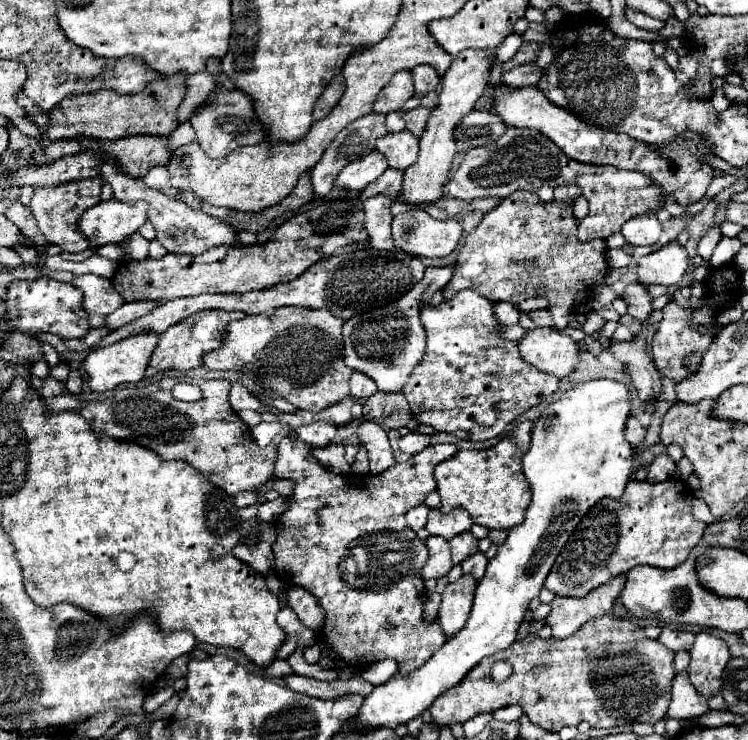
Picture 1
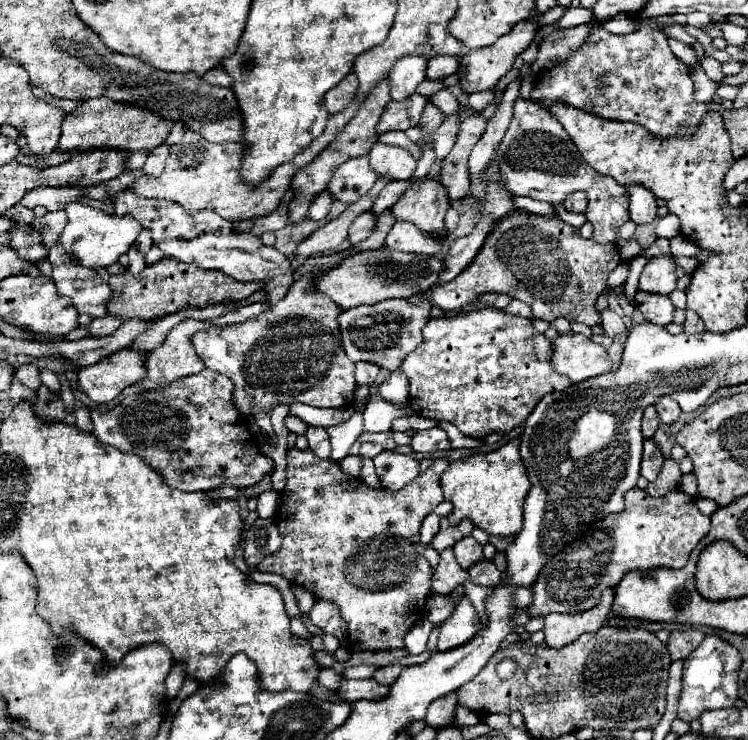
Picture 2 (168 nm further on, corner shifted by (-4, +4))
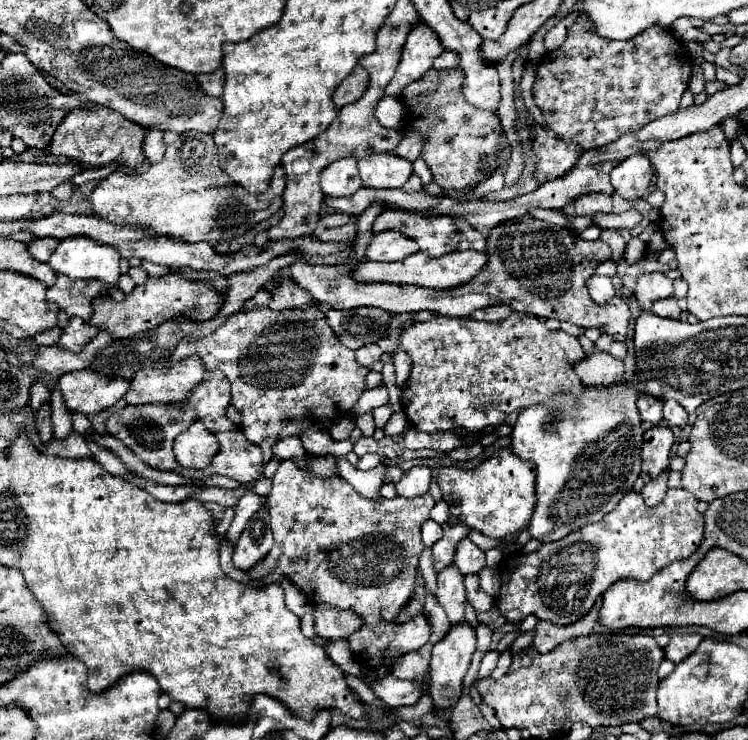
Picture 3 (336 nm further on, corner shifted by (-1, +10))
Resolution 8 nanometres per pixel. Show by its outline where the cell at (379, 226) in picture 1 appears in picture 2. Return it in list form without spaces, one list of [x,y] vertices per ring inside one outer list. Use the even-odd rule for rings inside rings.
[[[364,212],[358,220],[354,220],[350,226],[350,232],[348,232],[350,242],[356,244],[356,242],[366,240],[376,230],[376,220],[378,218],[374,216],[374,212]]]

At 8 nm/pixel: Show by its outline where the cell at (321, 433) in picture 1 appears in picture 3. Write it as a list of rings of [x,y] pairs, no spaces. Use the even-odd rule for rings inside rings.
[[[317,424],[309,426],[303,434],[301,434],[301,442],[305,446],[305,452],[311,456],[345,456],[353,450],[353,442],[351,440],[341,440],[335,442],[329,432]]]

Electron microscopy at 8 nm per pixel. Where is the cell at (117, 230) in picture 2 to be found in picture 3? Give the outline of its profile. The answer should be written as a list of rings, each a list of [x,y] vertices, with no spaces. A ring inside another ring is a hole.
[[[79,236],[61,240],[49,264],[55,272],[65,274],[71,280],[99,280],[103,282],[103,294],[109,294],[113,288],[119,288],[119,260],[115,248]]]

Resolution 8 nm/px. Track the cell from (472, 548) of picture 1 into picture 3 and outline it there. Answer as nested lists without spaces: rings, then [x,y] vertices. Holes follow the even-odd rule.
[[[469,538],[461,540],[455,552],[455,566],[463,576],[477,574],[485,566],[485,552],[479,550]]]

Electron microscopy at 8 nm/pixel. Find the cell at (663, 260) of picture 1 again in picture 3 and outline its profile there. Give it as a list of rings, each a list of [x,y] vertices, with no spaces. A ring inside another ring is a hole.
[[[661,272],[643,274],[637,280],[633,296],[637,298],[641,310],[649,310],[655,300],[663,300],[663,298],[671,298],[673,296],[673,282]]]

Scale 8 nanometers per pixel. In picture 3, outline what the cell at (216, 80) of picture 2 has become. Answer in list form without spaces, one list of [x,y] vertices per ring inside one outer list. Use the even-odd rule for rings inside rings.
[[[219,68],[219,70],[211,72],[211,74],[197,74],[195,82],[201,86],[201,90],[207,96],[221,98],[221,94],[223,94],[223,82],[225,82],[225,72],[223,72],[223,68]]]

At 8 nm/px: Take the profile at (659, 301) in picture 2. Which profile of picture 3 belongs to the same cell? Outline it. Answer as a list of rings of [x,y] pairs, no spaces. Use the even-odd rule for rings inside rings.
[[[667,298],[667,300],[655,302],[651,312],[659,314],[663,318],[671,318],[671,320],[679,320],[679,316],[681,316],[681,308],[677,306],[677,298]]]

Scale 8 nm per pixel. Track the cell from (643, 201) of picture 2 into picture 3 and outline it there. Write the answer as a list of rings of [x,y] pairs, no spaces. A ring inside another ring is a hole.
[[[639,154],[631,156],[631,160],[623,160],[623,164],[611,172],[611,184],[625,200],[637,200],[647,194],[653,176],[655,168],[651,166],[651,160],[645,154]]]

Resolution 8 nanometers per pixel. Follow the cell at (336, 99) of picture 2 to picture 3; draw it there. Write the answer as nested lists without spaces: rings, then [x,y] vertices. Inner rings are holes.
[[[357,64],[357,66],[353,68],[351,76],[349,76],[347,80],[343,80],[343,82],[339,84],[339,88],[335,90],[333,102],[335,102],[337,108],[343,108],[345,104],[351,104],[351,102],[359,100],[359,98],[365,94],[367,88],[369,88],[369,76],[367,76],[365,68],[361,68],[361,66]]]

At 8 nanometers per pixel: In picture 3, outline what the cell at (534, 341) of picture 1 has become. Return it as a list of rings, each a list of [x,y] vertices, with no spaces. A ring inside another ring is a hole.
[[[595,350],[591,356],[575,364],[575,372],[587,388],[609,388],[627,382],[623,360],[617,360],[601,350]]]

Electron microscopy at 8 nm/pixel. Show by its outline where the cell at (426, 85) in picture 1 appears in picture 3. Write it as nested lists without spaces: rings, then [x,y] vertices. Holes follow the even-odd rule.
[[[445,50],[441,56],[439,56],[439,60],[435,60],[435,68],[437,70],[447,70],[447,68],[455,68],[459,64],[459,56],[457,56],[457,52],[451,52],[451,50]]]

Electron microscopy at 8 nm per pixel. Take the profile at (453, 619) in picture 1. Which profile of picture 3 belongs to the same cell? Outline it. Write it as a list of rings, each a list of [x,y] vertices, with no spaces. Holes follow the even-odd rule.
[[[463,624],[463,628],[451,628],[447,636],[435,644],[429,676],[427,676],[427,692],[433,698],[433,708],[453,708],[457,700],[463,696],[463,676],[469,668],[471,656],[475,652],[475,630],[469,624]]]

